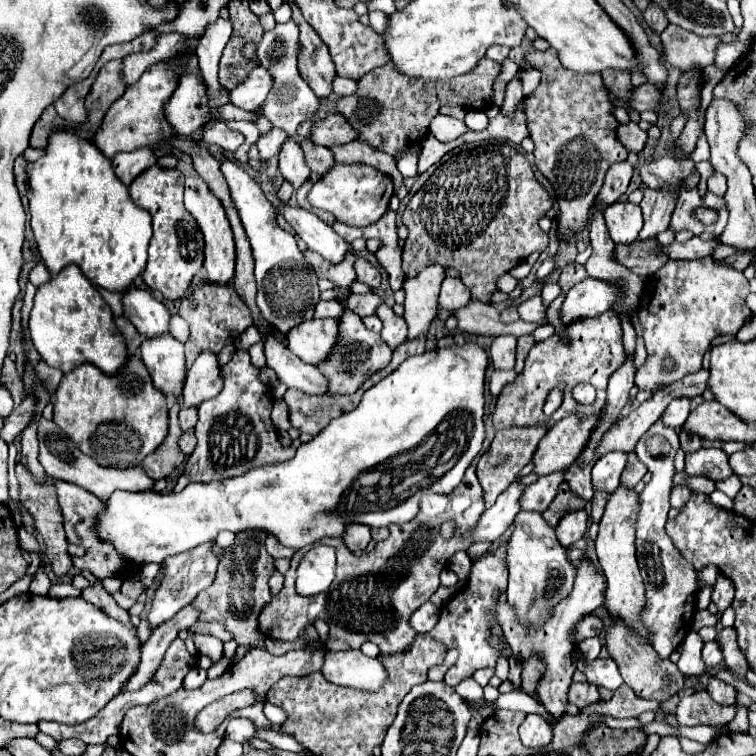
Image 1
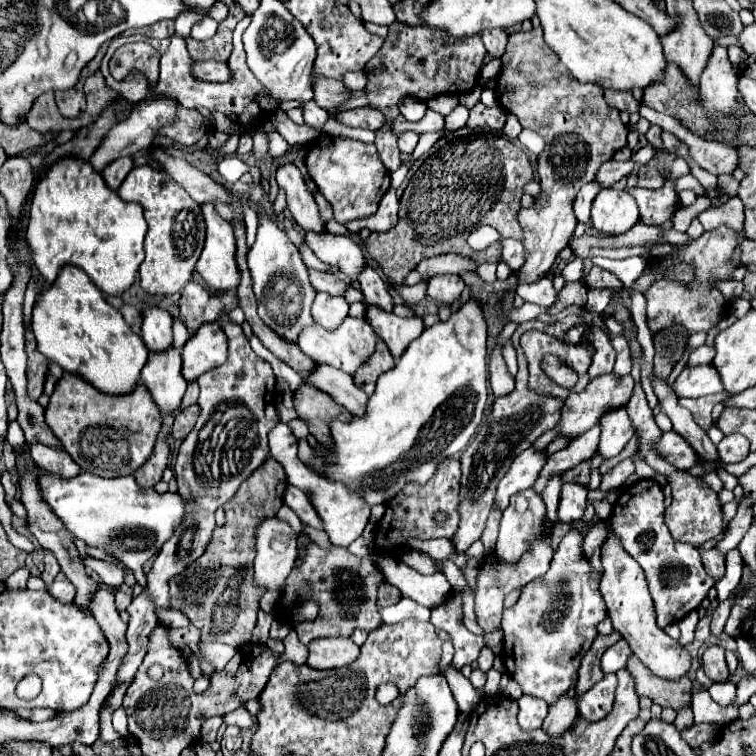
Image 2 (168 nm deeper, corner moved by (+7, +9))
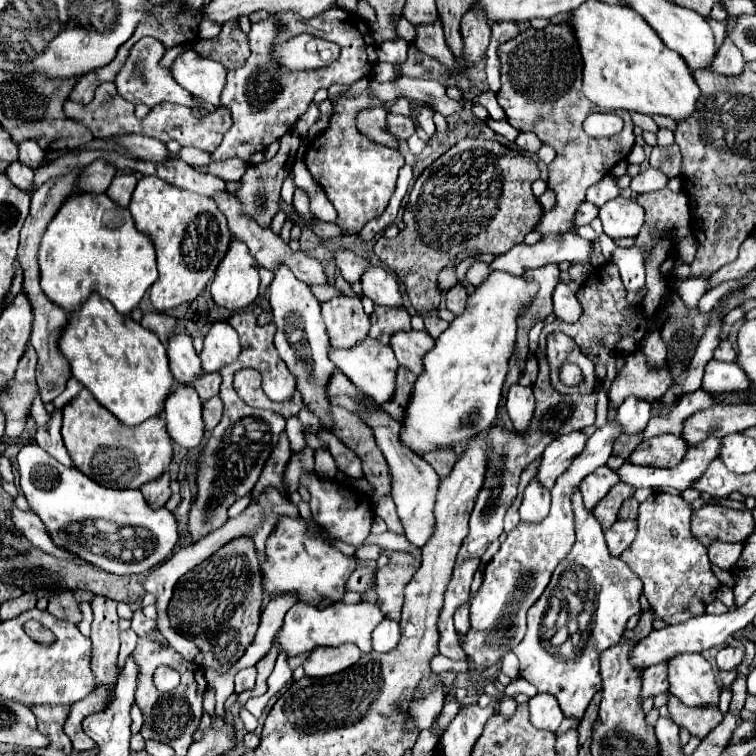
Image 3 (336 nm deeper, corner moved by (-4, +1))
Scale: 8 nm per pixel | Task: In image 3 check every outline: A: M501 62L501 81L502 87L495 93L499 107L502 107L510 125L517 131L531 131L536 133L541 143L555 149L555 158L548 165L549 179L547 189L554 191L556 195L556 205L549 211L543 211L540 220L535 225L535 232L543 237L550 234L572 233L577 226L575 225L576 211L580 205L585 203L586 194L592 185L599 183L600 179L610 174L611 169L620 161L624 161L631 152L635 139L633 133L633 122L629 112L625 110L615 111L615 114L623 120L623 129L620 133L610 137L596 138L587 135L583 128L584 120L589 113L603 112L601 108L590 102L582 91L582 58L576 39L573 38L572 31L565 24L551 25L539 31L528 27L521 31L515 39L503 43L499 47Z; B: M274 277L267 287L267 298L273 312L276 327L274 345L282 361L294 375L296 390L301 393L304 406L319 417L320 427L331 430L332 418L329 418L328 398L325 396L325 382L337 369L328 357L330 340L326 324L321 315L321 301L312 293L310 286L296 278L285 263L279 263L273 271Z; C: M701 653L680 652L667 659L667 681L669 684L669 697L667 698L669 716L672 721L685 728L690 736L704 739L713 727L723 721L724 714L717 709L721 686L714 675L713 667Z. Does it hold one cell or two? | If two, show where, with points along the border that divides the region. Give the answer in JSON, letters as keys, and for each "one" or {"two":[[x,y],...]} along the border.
{"A":"one","B":"one","C":{"two":[[669,694],[674,694],[682,702],[690,706],[706,704],[716,706]]}}

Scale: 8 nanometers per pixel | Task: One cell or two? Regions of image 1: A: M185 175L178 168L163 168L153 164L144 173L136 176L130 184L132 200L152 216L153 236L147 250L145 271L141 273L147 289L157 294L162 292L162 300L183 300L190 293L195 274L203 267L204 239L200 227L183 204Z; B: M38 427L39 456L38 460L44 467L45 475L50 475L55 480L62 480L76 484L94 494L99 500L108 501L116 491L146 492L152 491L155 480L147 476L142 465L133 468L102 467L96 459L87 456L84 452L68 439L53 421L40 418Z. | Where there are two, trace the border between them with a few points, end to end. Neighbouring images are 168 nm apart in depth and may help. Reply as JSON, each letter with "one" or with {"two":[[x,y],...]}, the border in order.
{"A":"one","B":"one"}

